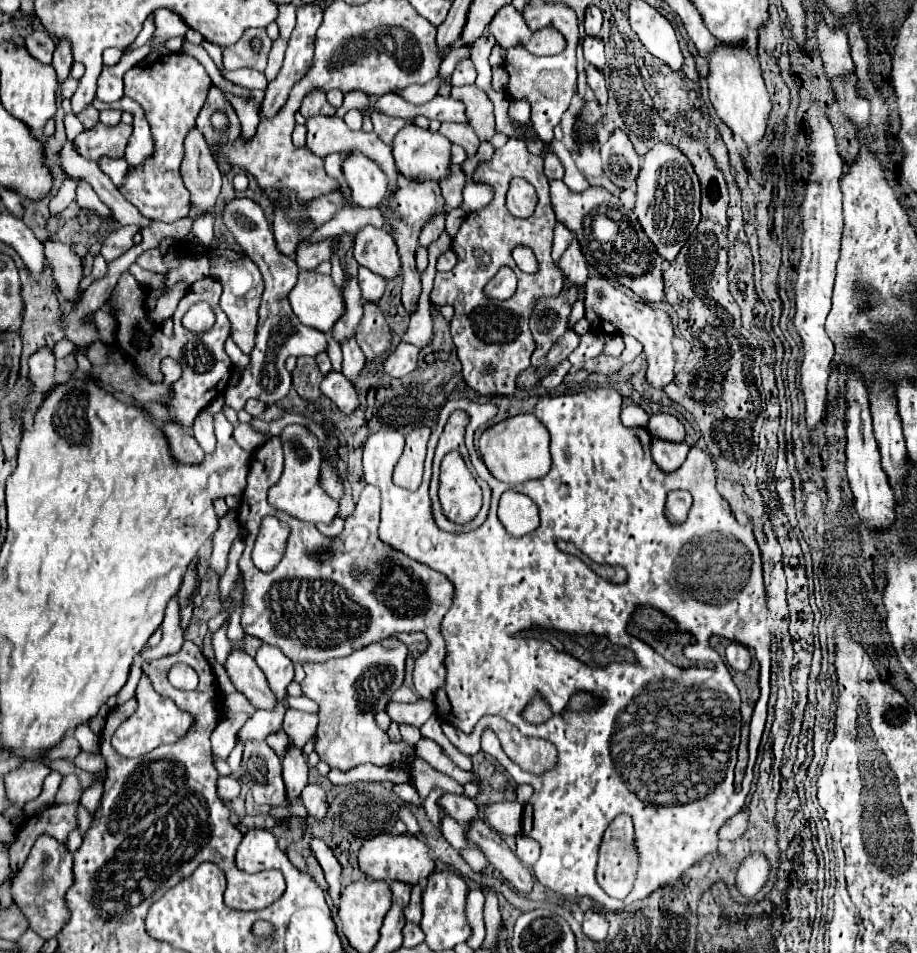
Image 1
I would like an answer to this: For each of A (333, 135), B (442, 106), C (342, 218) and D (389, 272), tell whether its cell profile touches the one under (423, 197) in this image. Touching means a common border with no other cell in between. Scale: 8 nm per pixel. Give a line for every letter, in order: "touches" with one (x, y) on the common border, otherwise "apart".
A: touches (395, 181)
B: apart
C: touches (381, 215)
D: touches (396, 246)

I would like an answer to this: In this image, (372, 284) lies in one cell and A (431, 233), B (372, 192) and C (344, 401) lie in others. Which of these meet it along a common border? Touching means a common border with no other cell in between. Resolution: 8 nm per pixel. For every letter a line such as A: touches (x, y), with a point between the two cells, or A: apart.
A: apart
B: apart
C: apart

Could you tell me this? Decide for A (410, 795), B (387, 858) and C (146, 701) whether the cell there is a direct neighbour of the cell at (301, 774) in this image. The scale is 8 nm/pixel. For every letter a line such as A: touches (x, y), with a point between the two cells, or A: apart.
A: apart
B: apart
C: apart

